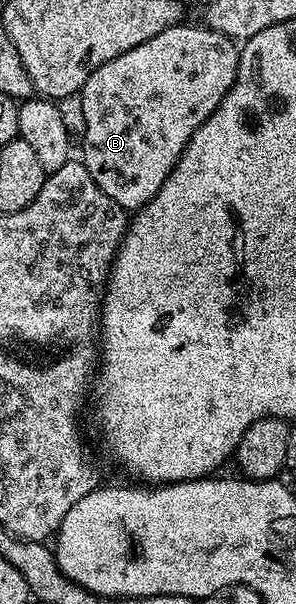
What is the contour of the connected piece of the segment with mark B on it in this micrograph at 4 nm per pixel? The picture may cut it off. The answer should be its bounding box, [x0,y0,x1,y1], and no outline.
[80,24,240,212]

